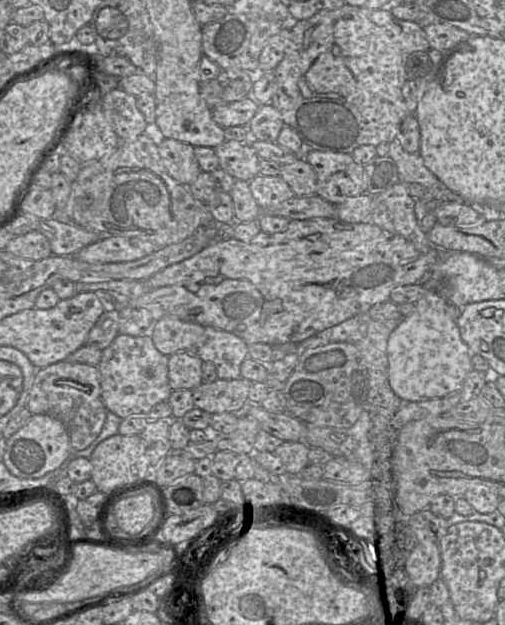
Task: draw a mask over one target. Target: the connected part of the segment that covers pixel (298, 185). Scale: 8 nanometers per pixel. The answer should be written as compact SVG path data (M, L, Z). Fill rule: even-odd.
M296 159L290 164L282 165L279 175L290 186L295 196L309 196L317 191L316 173L305 159Z

